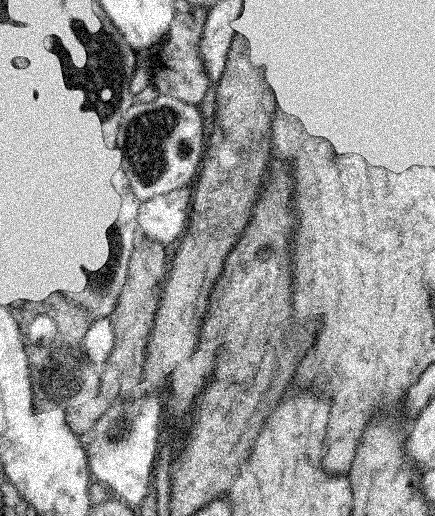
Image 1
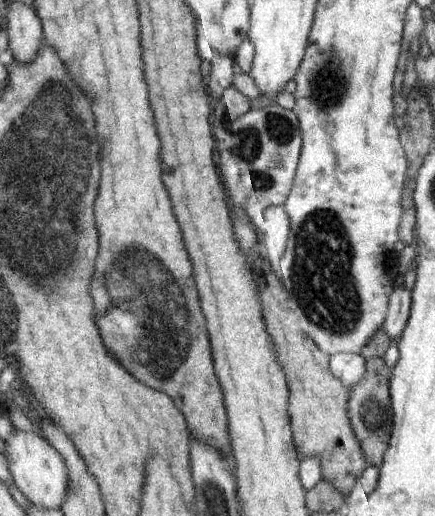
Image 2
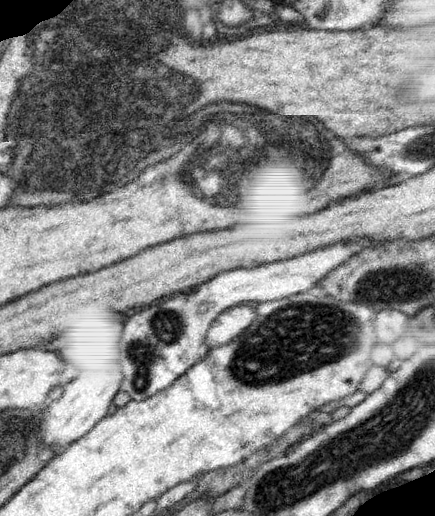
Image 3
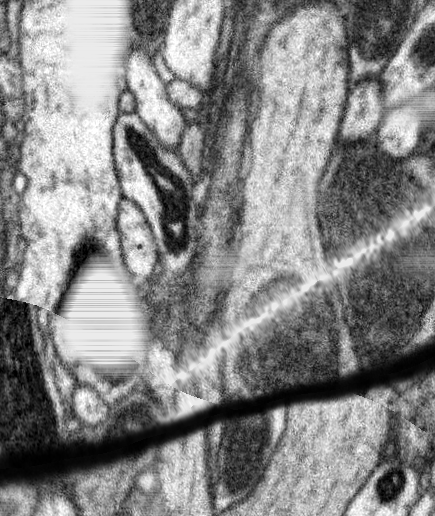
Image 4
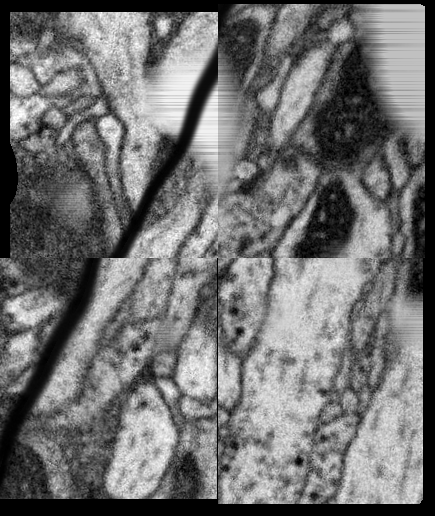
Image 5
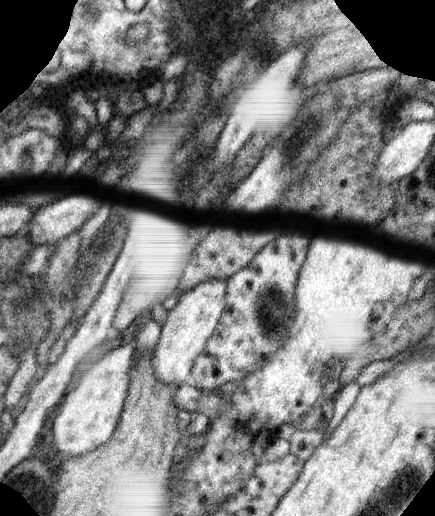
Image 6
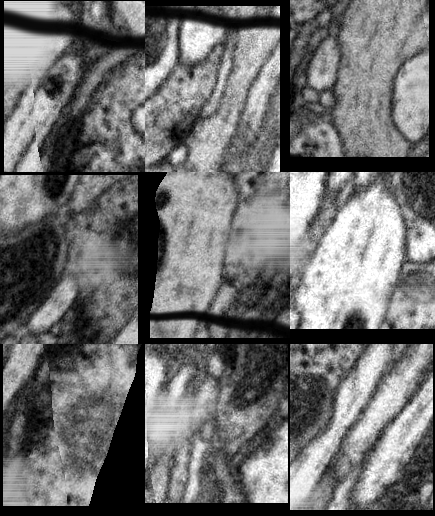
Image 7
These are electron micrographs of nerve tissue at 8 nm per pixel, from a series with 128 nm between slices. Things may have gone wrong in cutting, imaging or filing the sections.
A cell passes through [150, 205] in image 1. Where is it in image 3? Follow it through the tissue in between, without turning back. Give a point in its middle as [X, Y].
[227, 326]

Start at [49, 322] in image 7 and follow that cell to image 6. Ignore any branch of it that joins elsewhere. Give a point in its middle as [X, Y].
[403, 153]

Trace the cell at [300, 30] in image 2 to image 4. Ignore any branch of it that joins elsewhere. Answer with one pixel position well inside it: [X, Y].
[165, 122]

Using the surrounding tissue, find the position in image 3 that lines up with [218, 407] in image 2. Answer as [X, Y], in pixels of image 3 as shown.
[378, 182]

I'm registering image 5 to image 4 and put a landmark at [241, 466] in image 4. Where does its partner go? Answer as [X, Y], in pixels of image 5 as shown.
[246, 36]

